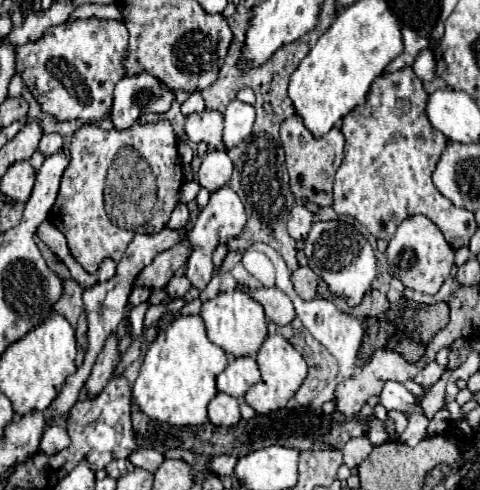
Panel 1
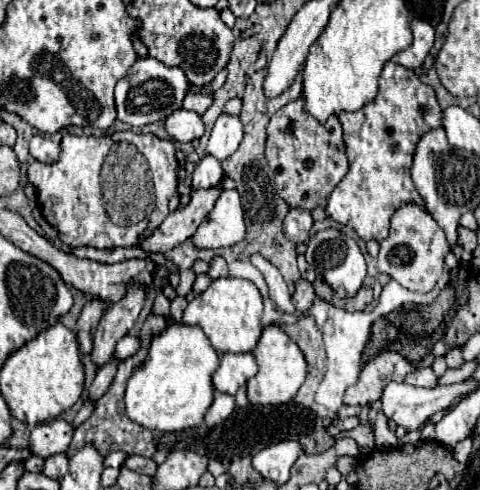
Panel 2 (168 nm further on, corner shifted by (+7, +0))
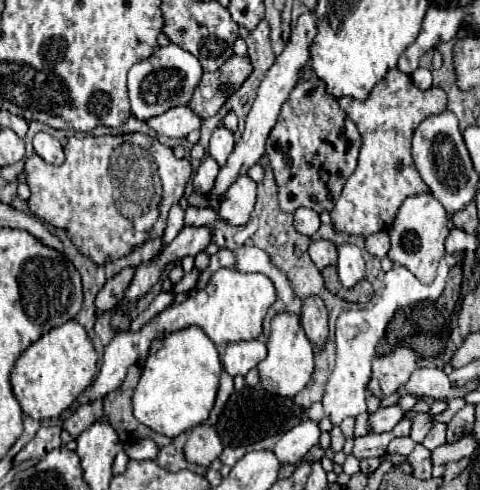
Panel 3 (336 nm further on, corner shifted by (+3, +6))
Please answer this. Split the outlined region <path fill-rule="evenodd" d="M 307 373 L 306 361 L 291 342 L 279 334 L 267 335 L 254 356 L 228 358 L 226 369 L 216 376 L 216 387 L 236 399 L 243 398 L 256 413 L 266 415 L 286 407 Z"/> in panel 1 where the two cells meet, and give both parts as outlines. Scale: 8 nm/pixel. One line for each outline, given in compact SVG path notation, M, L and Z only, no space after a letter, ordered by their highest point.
M274 334L267 335L262 347L258 349L254 357L261 377L259 382L256 382L244 394L244 401L258 414L266 415L275 410L284 409L289 400L300 389L300 385L308 373L308 365L302 354L293 348L291 342L279 334Z
M254 356L231 357L228 358L226 369L216 376L216 387L224 394L240 399L259 382L260 377Z

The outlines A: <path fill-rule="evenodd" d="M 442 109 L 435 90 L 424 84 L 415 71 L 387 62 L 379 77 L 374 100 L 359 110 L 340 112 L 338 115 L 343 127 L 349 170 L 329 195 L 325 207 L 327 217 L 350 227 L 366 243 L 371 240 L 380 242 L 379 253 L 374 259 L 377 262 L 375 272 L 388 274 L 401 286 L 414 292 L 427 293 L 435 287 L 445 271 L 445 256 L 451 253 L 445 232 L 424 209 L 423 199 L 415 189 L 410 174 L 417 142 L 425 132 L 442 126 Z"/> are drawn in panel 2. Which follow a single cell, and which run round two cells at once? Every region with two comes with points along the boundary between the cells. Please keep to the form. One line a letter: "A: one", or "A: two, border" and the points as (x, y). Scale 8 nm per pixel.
A: two, border (422, 206), (412, 202), (404, 203), (390, 217), (388, 233), (381, 242)

